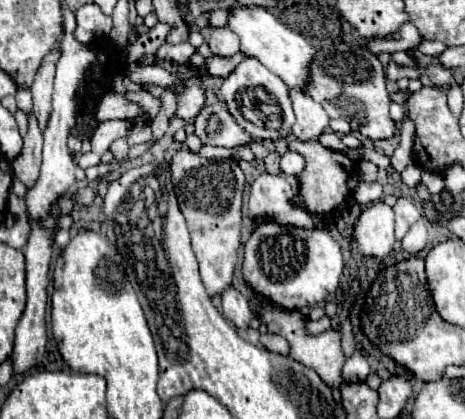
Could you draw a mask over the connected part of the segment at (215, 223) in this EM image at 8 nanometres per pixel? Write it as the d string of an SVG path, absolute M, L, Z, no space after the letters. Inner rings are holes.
M178 149L170 161L170 175L180 211L188 223L192 251L200 265L200 277L210 297L222 295L232 283L236 253L242 233L244 173L232 159L206 159L190 149Z

